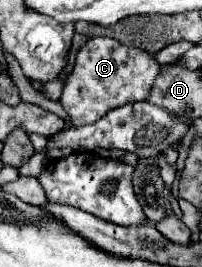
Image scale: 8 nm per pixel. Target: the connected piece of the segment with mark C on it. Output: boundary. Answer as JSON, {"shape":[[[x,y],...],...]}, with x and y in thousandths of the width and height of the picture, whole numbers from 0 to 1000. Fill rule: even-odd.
{"shape":[[[465,139],[441,146],[376,202],[366,262],[337,277],[287,382],[337,419],[356,472],[386,479],[465,464],[475,449],[525,434],[535,412],[574,397],[614,397],[673,375],[723,375],[782,277],[792,277],[792,240],[762,225],[752,202],[703,195],[683,180],[604,172],[545,139]]]}

